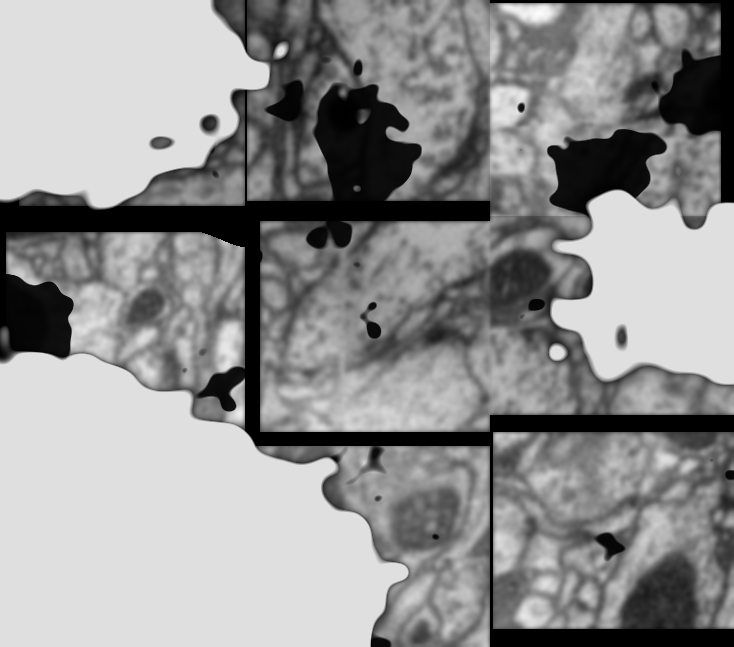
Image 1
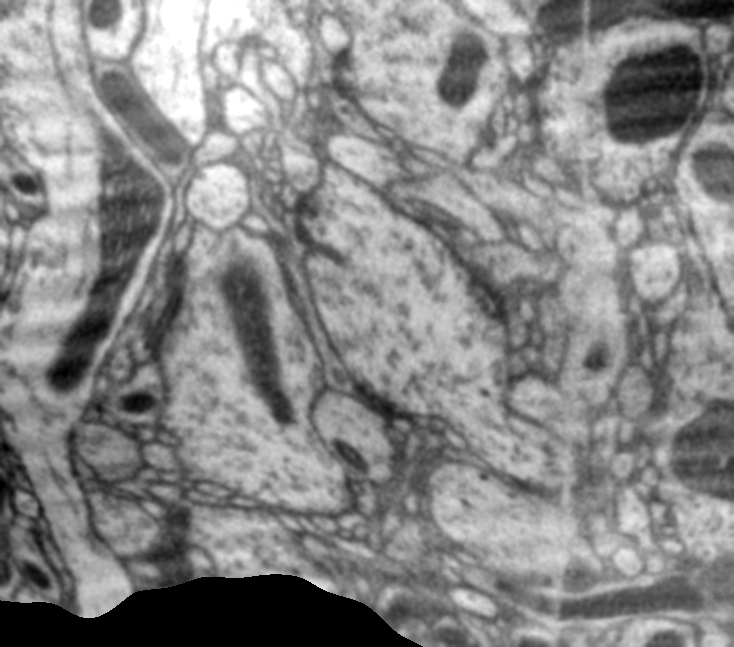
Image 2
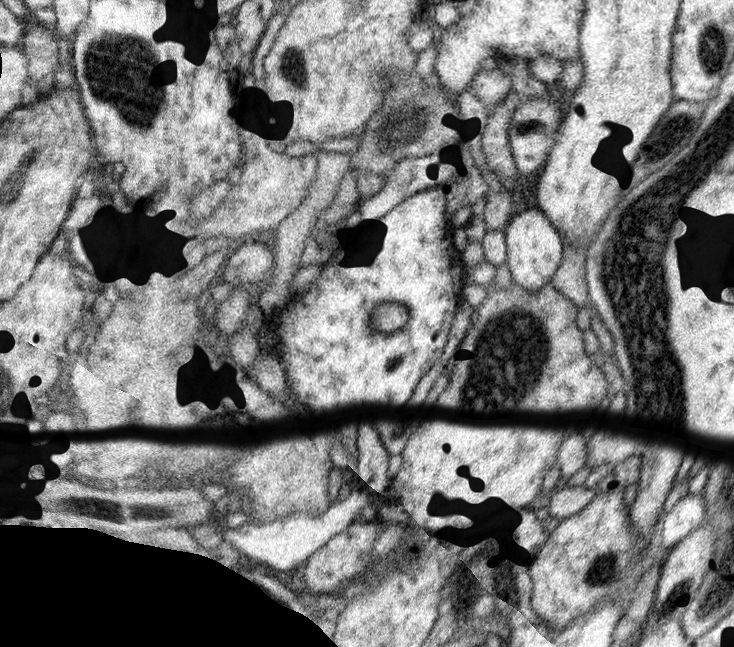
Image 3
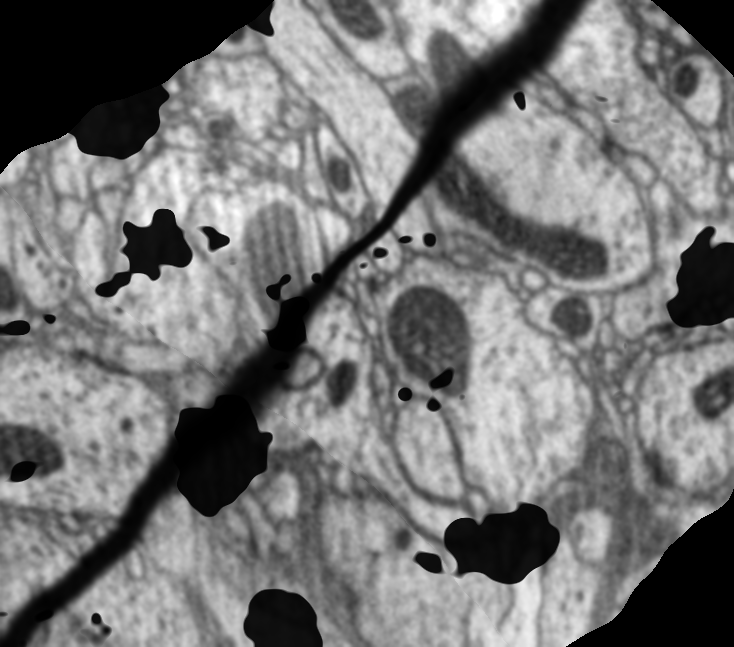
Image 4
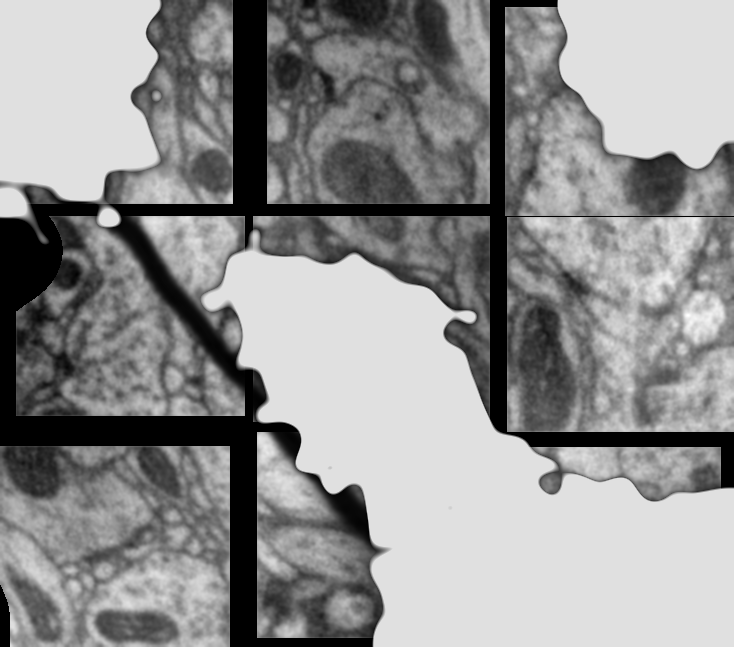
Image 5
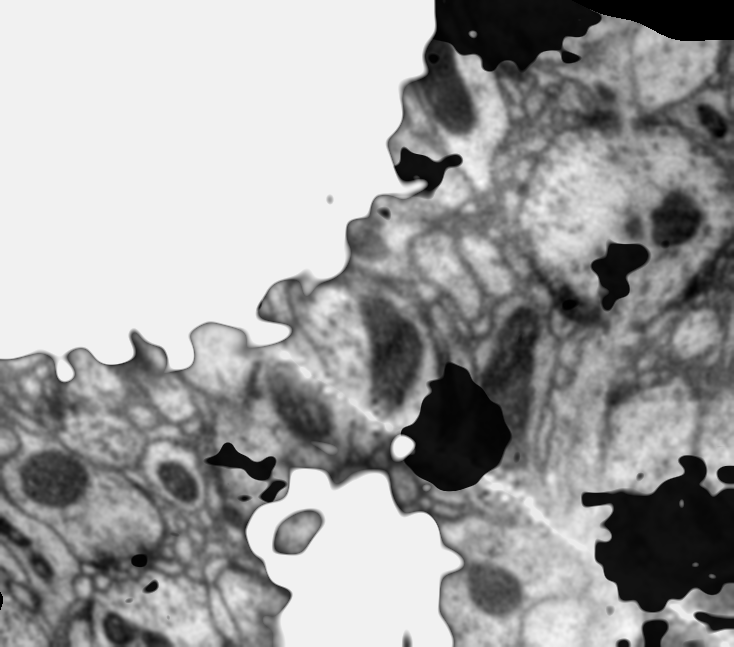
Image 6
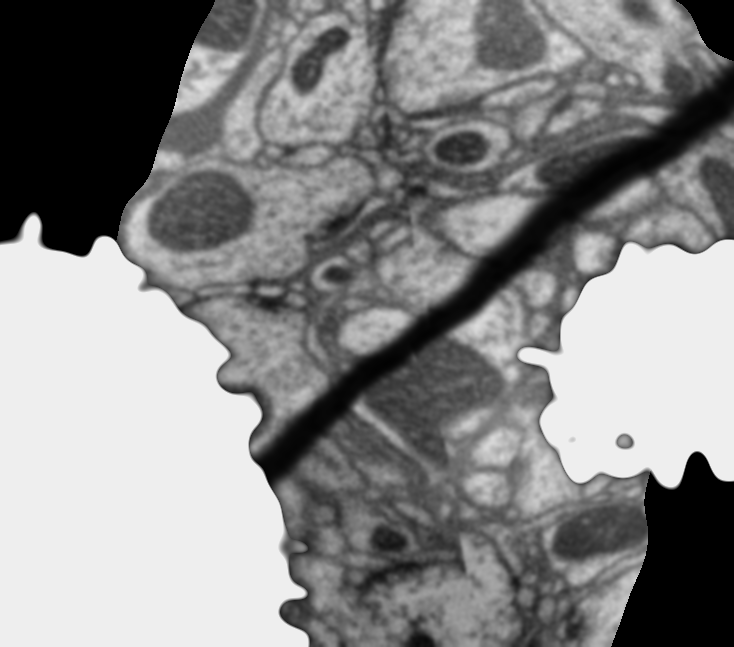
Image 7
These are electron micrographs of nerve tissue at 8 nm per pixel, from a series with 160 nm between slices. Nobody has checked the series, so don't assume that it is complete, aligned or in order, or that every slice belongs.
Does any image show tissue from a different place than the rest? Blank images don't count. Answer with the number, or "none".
none

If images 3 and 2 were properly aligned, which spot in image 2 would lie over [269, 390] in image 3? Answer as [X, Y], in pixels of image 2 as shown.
[469, 385]

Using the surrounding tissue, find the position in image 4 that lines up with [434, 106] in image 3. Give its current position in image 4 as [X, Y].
[280, 221]

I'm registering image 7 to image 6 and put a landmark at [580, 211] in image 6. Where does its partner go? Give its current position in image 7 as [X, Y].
[457, 634]

